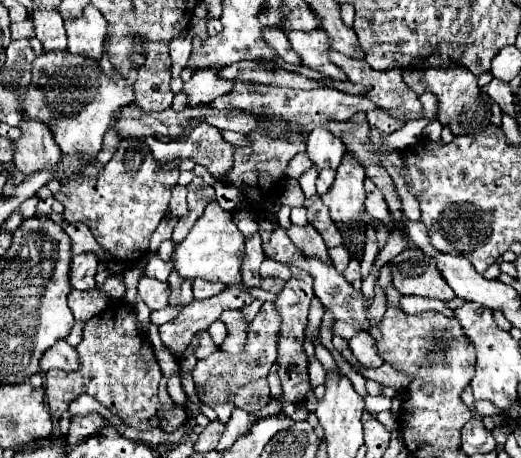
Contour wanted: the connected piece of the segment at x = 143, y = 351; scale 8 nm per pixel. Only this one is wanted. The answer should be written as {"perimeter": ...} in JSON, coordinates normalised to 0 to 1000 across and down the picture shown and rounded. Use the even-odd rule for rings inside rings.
{"perimeter":[[[211,657],[196,688],[188,683],[165,705],[161,740],[154,753],[146,753],[146,766],[154,775],[150,810],[98,806],[88,814],[84,849],[96,906],[115,915],[123,893],[131,893],[131,884],[150,862],[169,858],[184,867],[200,889],[207,889],[223,910],[230,910],[246,932],[269,941],[288,937],[284,919],[299,906],[303,841],[311,814],[280,731],[269,727],[265,736],[257,675],[246,670],[238,657]]]}

